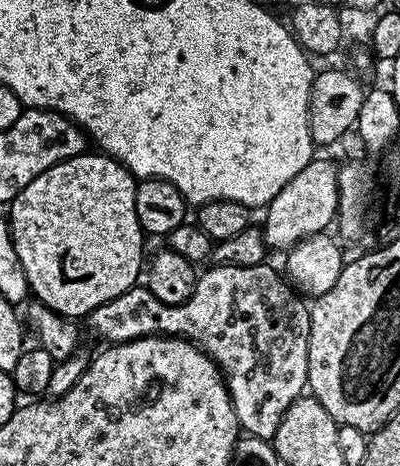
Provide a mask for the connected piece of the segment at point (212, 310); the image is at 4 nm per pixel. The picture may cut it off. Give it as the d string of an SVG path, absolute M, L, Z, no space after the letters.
M262 263L255 267L231 267L230 265L210 264L206 273L202 272L195 283L195 291L191 299L187 299L182 305L168 305L159 299L155 299L153 292L148 287L134 287L128 289L123 295L95 307L87 314L87 322L105 340L105 343L114 345L126 345L129 341L138 341L141 337L179 337L186 341L192 341L197 348L216 363L225 378L225 386L229 388L229 398L233 404L233 410L237 416L237 424L248 436L258 437L264 441L272 442L275 431L279 431L279 423L283 423L283 415L287 415L287 407L295 403L306 392L309 383L309 336L311 335L311 319L309 318L309 305L299 296L290 282L284 276L269 266L269 263Z

